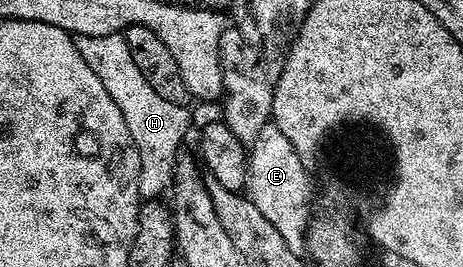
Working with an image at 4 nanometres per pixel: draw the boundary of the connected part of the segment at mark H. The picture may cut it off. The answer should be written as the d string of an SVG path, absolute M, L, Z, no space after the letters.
M123 34L84 35L77 38L77 42L80 55L84 55L88 67L96 71L100 83L104 83L108 95L112 95L112 103L120 107L120 115L124 115L124 123L128 123L128 131L136 143L140 155L139 198L158 199L169 194L174 184L174 164L180 156L178 148L190 129L191 110L184 105L168 103L168 99L160 99L160 95L148 87L148 79L140 75L140 67L136 67Z

